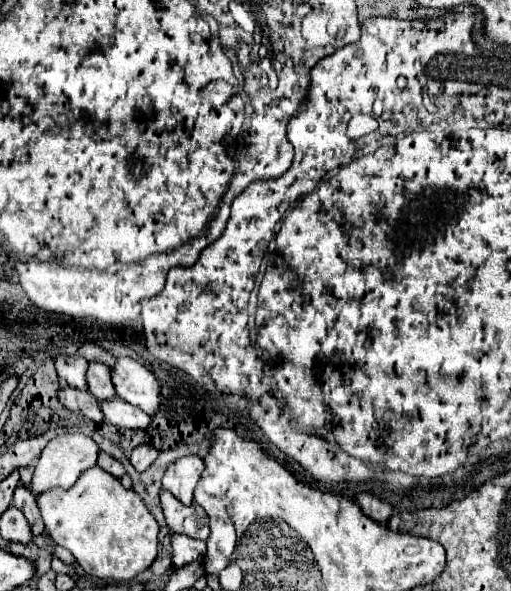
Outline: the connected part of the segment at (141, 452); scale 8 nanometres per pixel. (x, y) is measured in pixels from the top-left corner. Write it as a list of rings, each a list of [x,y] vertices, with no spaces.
[[[141,444],[141,446],[137,446],[135,450],[133,450],[133,454],[131,454],[131,464],[141,472],[141,470],[147,470],[149,468],[149,464],[157,458],[157,450],[153,448],[153,446],[149,446],[149,444]]]

